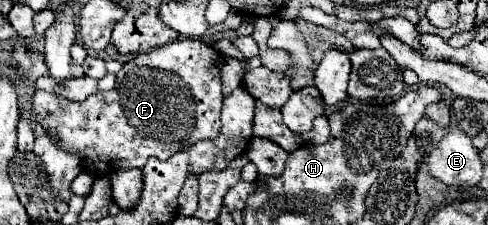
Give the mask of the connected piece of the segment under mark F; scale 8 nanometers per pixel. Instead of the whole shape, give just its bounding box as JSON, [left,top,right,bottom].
[32,40,226,176]

